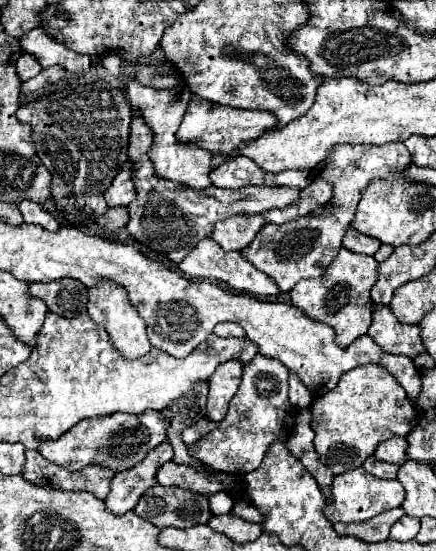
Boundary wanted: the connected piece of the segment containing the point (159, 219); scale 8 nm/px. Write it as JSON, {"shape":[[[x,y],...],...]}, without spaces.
{"shape":[[[132,119],[128,157],[136,165],[132,177],[136,187],[136,199],[128,205],[130,219],[126,231],[130,237],[140,241],[140,245],[154,249],[172,263],[180,263],[202,237],[210,235],[216,221],[238,213],[254,215],[270,209],[288,207],[288,203],[296,203],[300,195],[300,191],[292,191],[292,187],[244,187],[244,191],[224,191],[214,185],[210,185],[206,193],[196,193],[186,185],[172,183],[154,175],[154,167],[146,155],[150,145],[152,133],[148,131],[148,127],[140,119]]]}

